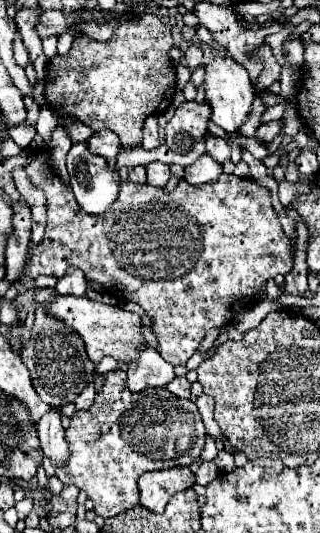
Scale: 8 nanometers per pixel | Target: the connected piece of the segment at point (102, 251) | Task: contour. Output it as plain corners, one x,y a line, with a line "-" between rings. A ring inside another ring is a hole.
37,152
25,170
31,184
43,190
47,198
45,238
29,248
31,254
23,270
25,276
61,278
69,266
81,268
87,280
103,286
107,294
117,300
131,300
147,312
153,324
151,330
157,338
157,352
173,366
183,366
211,328
229,324
241,308
255,302
269,278
279,274
285,276
293,268
289,238
285,236
279,214
271,204
271,192
251,178
221,174
221,178
203,186
191,186
181,180
171,192
151,184
121,180
119,200
111,204
107,214
93,216
81,210
75,202
71,186
61,180
49,152

